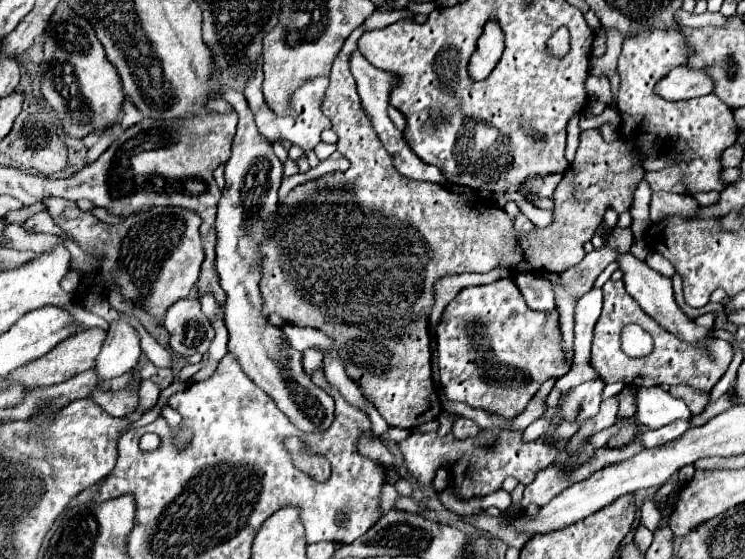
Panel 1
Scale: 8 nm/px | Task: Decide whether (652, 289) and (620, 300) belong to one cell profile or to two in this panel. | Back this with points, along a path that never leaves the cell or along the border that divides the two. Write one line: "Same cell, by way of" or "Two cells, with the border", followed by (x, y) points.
Two cells, with the border (623, 280), (626, 292), (665, 331), (673, 334), (673, 337), (689, 343), (689, 345), (702, 344)

